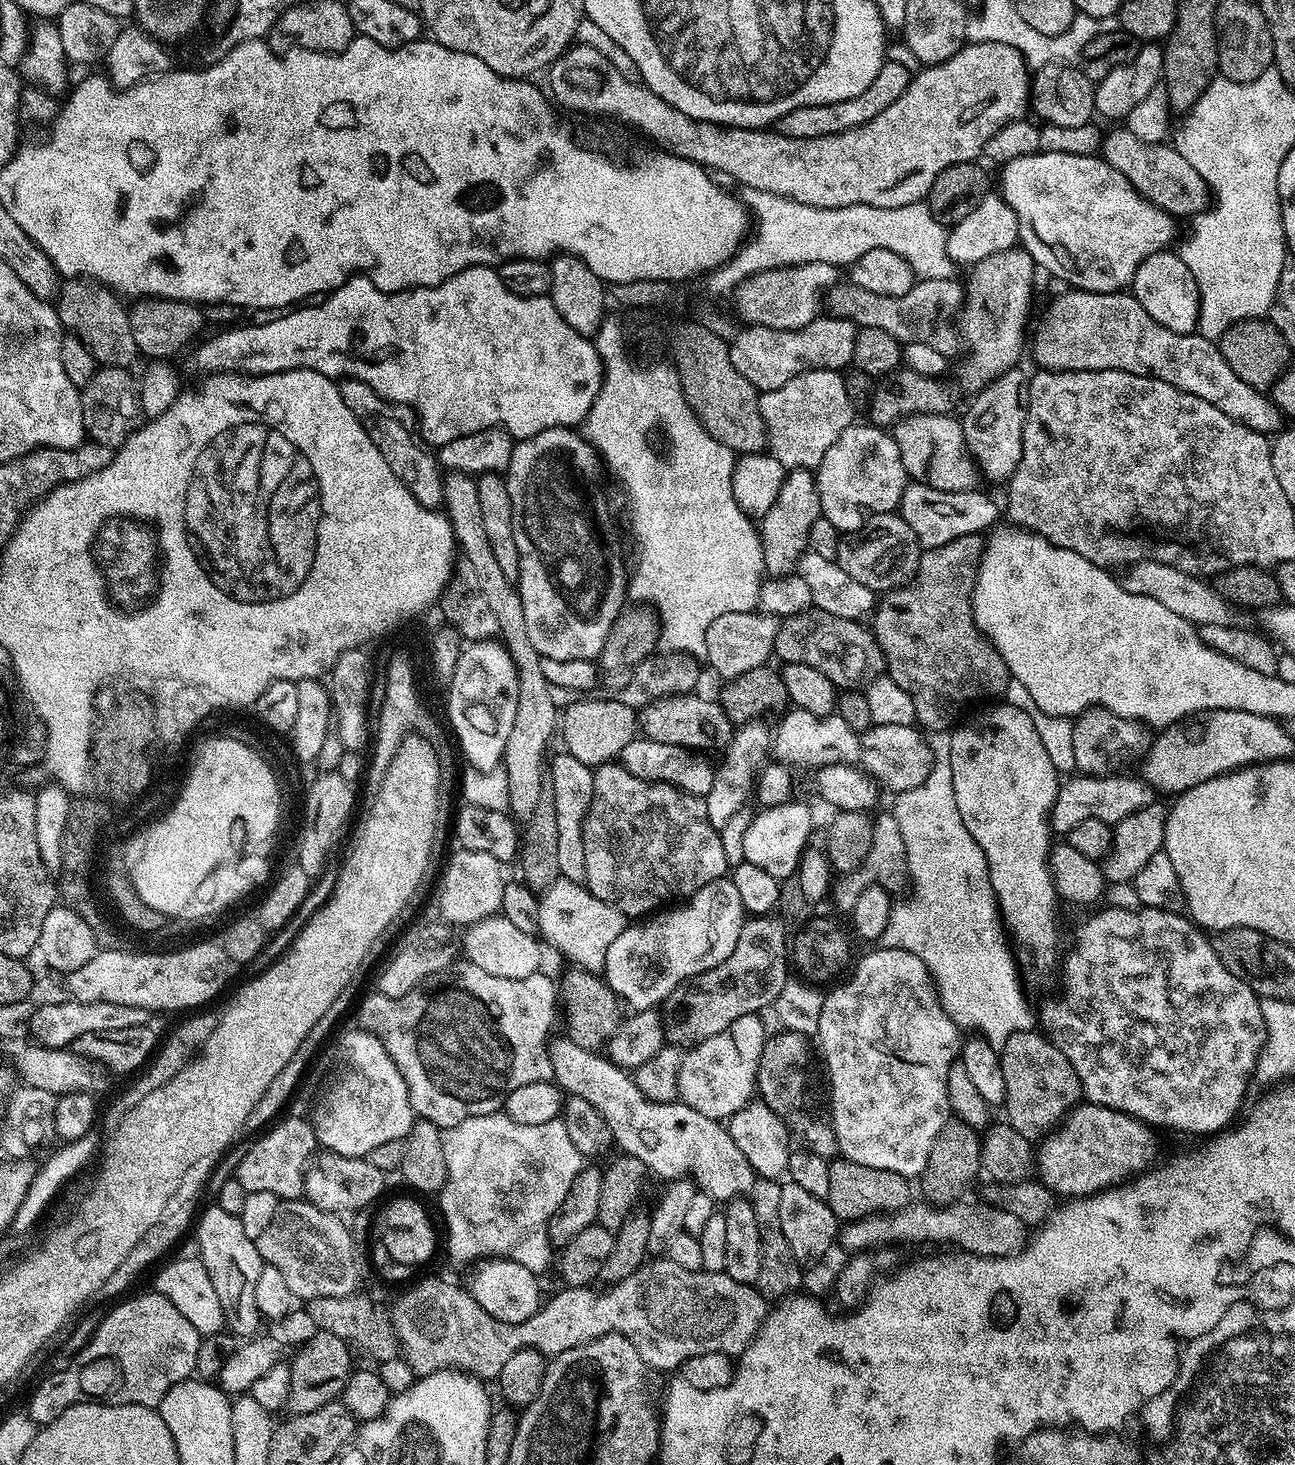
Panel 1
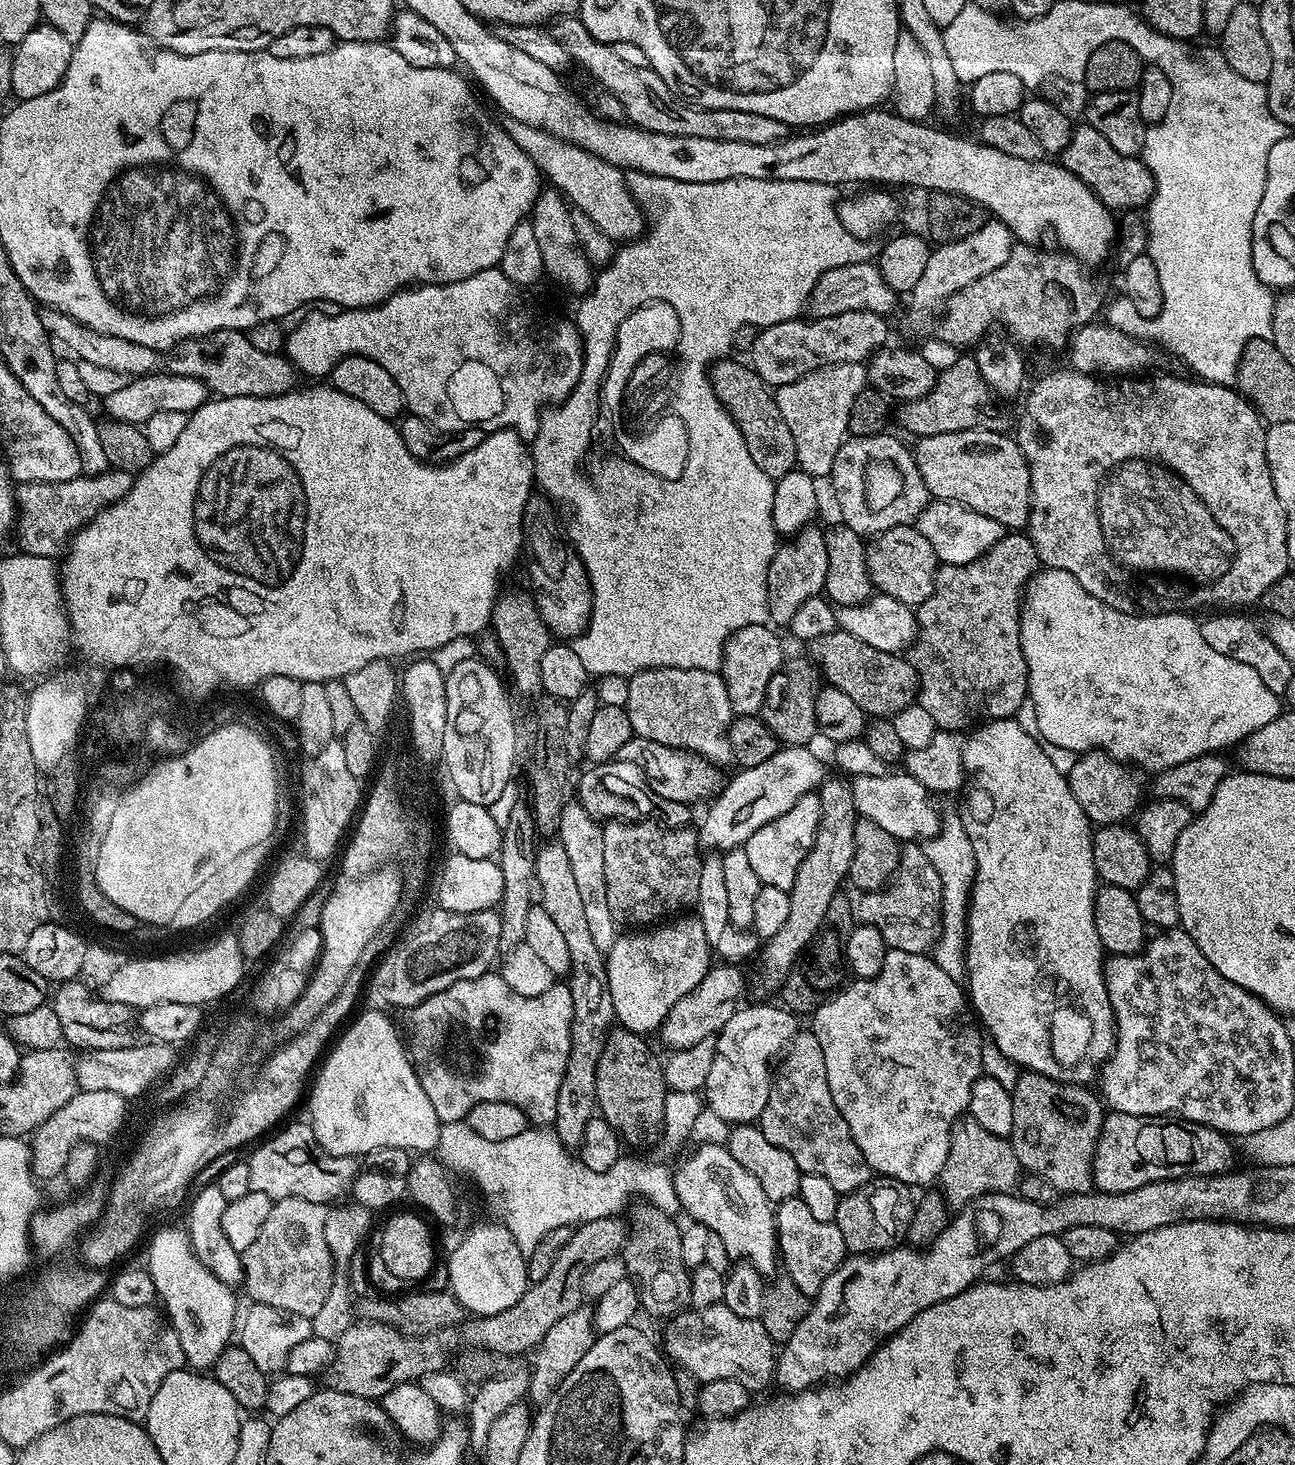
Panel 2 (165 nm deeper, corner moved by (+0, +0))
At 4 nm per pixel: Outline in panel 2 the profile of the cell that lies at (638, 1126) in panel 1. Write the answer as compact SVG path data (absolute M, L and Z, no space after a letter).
M701 1143L697 1148L691 1158L686 1159L673 1173L675 1194L681 1211L685 1211L692 1222L698 1222L710 1232L718 1234L718 1238L726 1245L729 1259L748 1261L764 1278L773 1277L778 1270L776 1215L774 1205L766 1197L762 1184L735 1161L725 1145Z

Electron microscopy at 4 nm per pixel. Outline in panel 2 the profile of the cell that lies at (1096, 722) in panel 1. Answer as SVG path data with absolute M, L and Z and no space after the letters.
M1097 750L1077 755L1074 766L1066 775L1070 794L1074 794L1078 806L1082 806L1093 825L1124 824L1131 821L1145 803L1145 773L1123 760L1114 759L1107 752Z

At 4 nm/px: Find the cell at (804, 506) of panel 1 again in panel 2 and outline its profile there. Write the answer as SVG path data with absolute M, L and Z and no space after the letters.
M807 526L791 537L792 544L777 547L768 571L768 615L773 625L791 625L798 610L810 598L821 595L827 582L827 538L825 529Z

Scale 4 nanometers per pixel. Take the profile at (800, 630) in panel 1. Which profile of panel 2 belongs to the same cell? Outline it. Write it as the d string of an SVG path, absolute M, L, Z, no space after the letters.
M843 630L814 638L810 642L810 648L811 659L823 677L826 680L828 678L827 683L843 690L849 698L854 698L854 702L862 706L865 716L869 718L897 716L919 697L917 670L903 655L874 650L874 646L866 646L862 638L854 638L854 634Z

